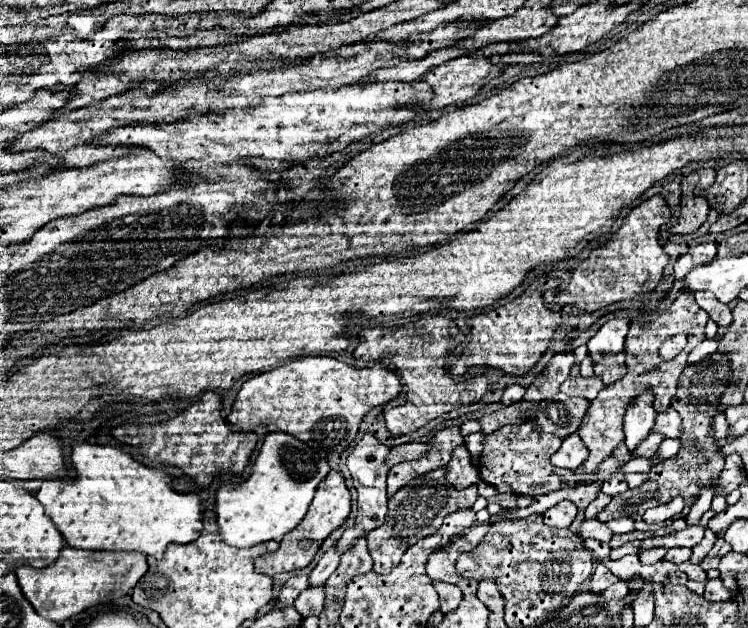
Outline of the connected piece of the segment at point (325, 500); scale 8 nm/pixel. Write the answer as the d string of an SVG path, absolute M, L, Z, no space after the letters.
M330 470L328 476L320 482L320 488L316 490L316 496L310 504L310 510L308 510L308 516L304 516L304 520L292 530L288 532L288 536L284 536L284 540L280 542L280 548L278 552L274 554L262 554L258 560L256 560L256 570L260 574L266 574L266 576L274 576L274 574L280 574L280 572L290 572L290 570L298 570L298 568L306 568L312 558L316 556L318 548L322 546L322 542L336 530L340 528L350 516L350 492L344 484L344 476L336 470Z

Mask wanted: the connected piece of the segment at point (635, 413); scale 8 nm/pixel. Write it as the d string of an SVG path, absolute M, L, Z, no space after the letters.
M648 396L644 400L634 400L632 408L628 408L626 418L624 418L624 434L626 434L626 446L630 452L634 452L640 442L644 442L654 426L656 420L656 410L652 404L648 404Z

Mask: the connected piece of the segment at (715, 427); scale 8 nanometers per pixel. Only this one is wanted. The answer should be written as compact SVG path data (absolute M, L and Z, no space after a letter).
M718 414L712 420L712 438L720 440L720 438L726 438L726 434L728 434L728 422L726 422L724 414Z

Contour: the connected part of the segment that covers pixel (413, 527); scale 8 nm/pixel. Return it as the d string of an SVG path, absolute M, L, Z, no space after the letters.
M428 474L424 478L426 478L424 486L414 486L414 488L406 486L406 488L398 490L394 496L390 496L388 498L388 516L386 516L384 524L380 528L376 528L376 532L370 532L366 536L376 574L388 574L392 568L396 568L400 564L402 554L412 544L430 536L432 532L436 532L448 514L464 510L464 508L472 508L472 504L478 498L476 486L456 490L454 486L442 486L440 484L442 478L438 474Z

